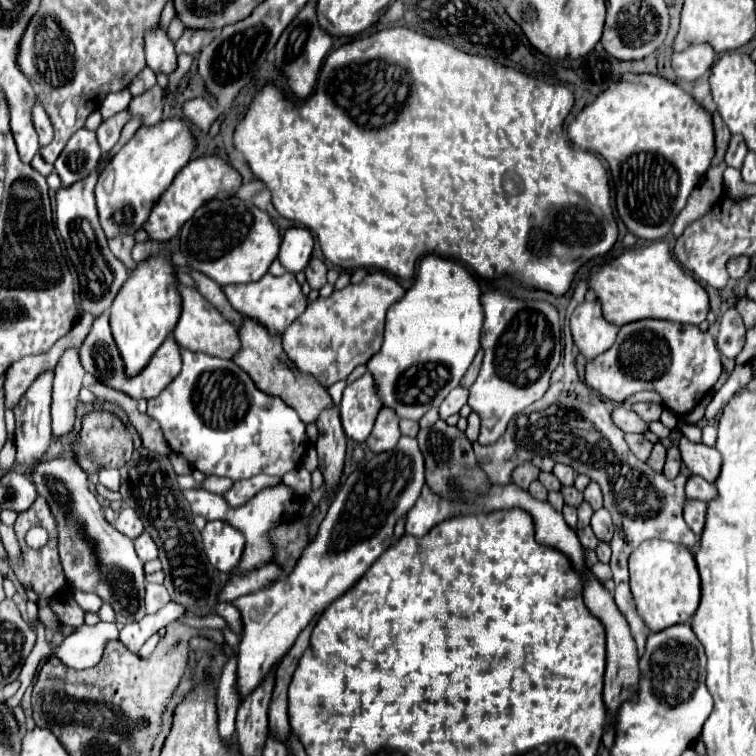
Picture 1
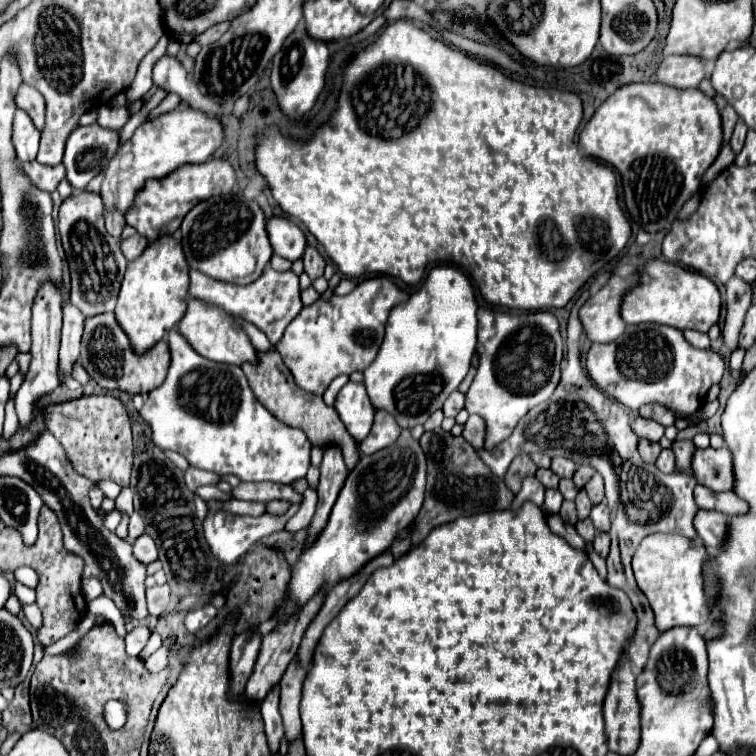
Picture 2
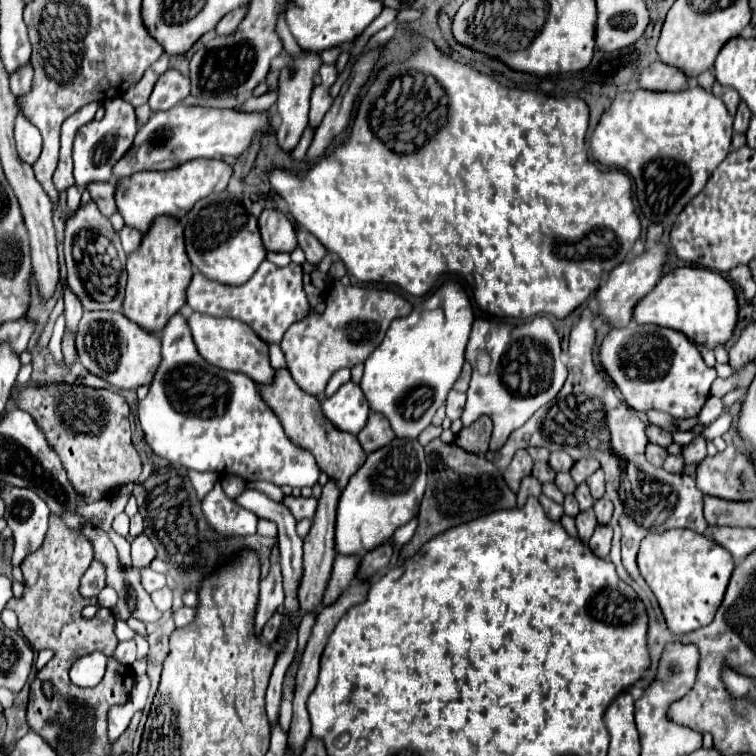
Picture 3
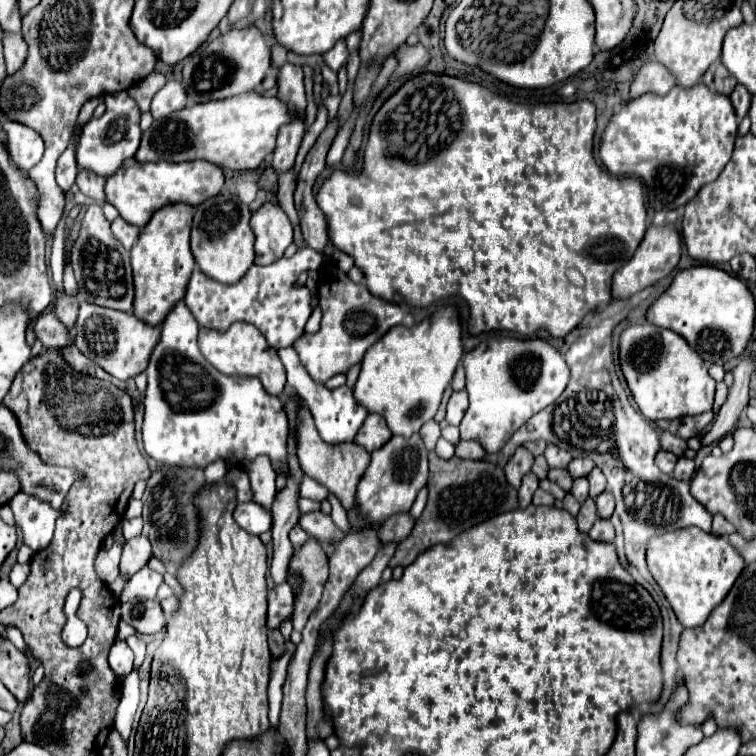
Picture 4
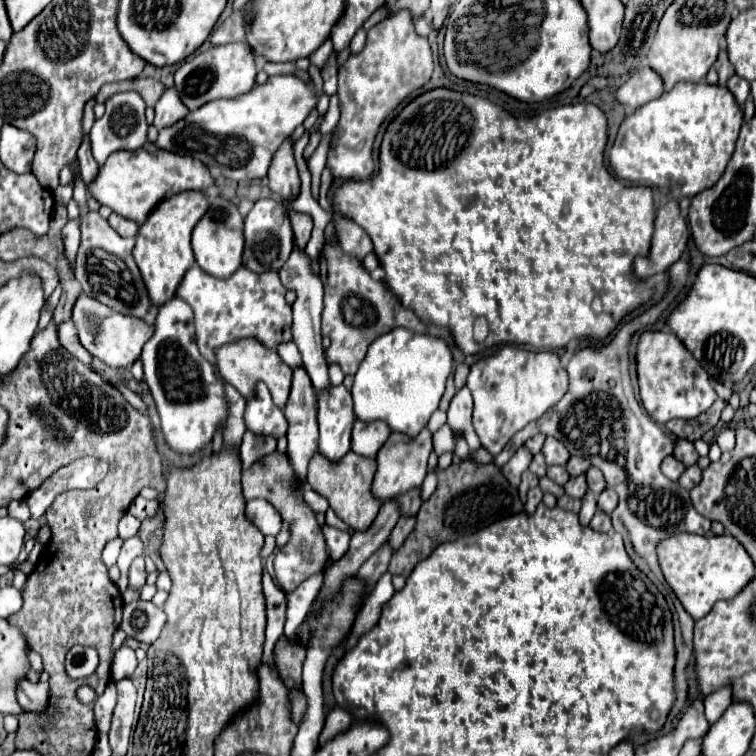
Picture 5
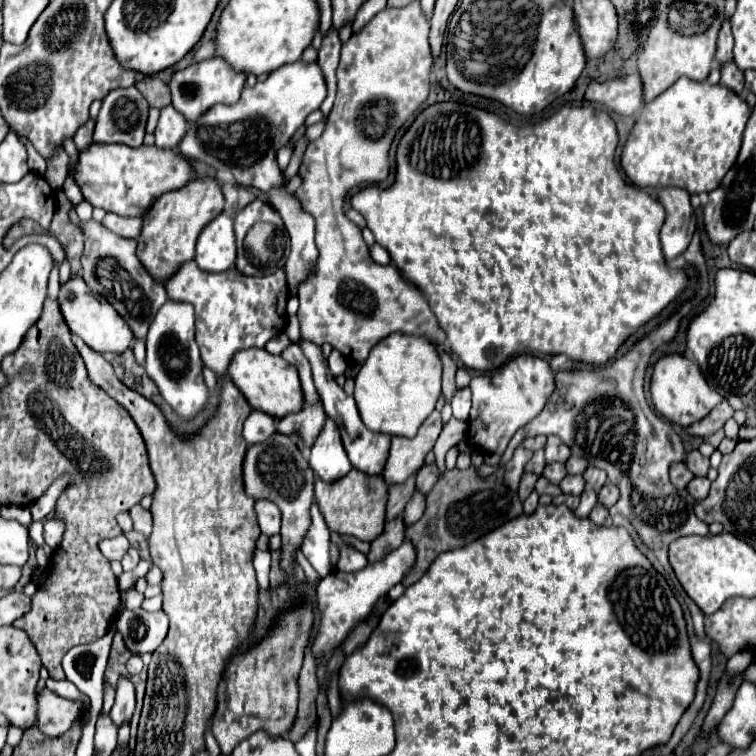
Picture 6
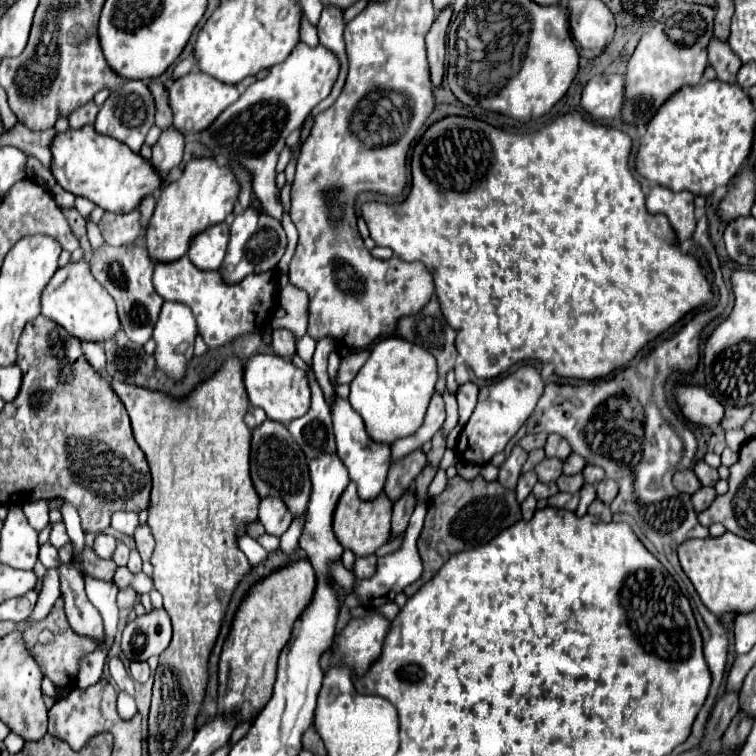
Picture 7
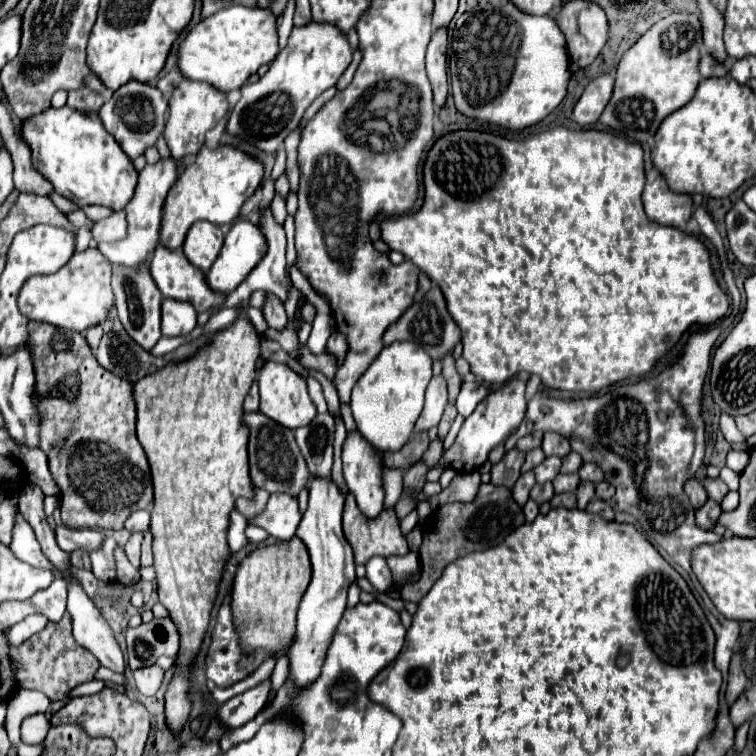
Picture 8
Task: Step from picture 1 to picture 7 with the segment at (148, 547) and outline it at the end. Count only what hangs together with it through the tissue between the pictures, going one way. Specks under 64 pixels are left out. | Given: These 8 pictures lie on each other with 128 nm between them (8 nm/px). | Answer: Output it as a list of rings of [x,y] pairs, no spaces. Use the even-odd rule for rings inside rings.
[[[98,534],[96,540],[94,540],[94,552],[100,558],[112,558],[116,544],[118,544],[118,540],[112,534]]]

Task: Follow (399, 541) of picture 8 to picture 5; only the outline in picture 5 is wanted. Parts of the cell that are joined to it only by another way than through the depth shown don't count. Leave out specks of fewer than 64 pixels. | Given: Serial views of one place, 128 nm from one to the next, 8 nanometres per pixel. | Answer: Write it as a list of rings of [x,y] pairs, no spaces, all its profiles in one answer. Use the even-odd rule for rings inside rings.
[[[314,452],[314,456],[308,462],[308,484],[312,490],[320,492],[330,508],[338,514],[338,518],[342,518],[350,528],[354,530],[364,530],[368,528],[368,524],[372,524],[372,520],[376,518],[376,512],[380,510],[380,500],[372,500],[370,494],[370,484],[372,484],[372,476],[376,472],[376,462],[372,458],[364,458],[356,452],[348,452],[342,460],[328,460],[324,454]]]

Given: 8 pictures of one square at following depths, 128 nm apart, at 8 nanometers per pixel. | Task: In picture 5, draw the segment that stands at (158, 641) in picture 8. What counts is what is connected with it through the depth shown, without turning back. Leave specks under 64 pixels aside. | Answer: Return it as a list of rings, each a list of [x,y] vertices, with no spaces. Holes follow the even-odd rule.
[[[132,602],[124,606],[120,628],[132,638],[152,644],[160,636],[164,622],[166,616],[162,608],[154,606],[152,602]]]

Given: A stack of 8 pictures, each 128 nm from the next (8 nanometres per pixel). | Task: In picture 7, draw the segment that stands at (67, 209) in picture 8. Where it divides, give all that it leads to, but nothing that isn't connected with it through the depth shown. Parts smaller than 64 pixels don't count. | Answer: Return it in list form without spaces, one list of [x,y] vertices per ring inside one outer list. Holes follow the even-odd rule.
[[[76,208],[64,210],[64,216],[66,216],[66,220],[68,220],[68,224],[70,224],[72,232],[74,232],[74,236],[78,238],[80,248],[84,250],[84,258],[86,258],[86,254],[92,250],[92,248],[90,248],[90,242],[88,242],[88,238],[86,238],[86,220],[78,214]]]

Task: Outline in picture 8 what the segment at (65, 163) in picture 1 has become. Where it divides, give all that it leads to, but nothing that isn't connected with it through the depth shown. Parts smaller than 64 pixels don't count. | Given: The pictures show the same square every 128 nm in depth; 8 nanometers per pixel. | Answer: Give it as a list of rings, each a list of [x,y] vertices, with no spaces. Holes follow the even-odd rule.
[[[130,80],[128,84],[124,84],[116,92],[112,92],[112,96],[100,108],[98,116],[100,116],[102,124],[104,124],[104,128],[122,146],[122,150],[132,160],[136,160],[162,134],[166,108],[168,108],[168,102],[166,102],[166,98],[162,96],[162,92],[156,86],[146,84],[146,82],[138,82],[138,80]]]

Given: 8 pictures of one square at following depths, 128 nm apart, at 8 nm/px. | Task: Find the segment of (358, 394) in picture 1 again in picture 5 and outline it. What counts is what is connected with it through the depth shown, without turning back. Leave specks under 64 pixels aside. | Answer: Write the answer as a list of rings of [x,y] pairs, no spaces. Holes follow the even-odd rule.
[[[282,344],[276,352],[280,354],[280,358],[282,358],[292,370],[296,370],[296,368],[302,366],[302,356],[300,356],[296,344]],[[344,385],[316,390],[320,440],[318,450],[330,460],[340,460],[350,450],[350,434],[356,422],[352,396]]]

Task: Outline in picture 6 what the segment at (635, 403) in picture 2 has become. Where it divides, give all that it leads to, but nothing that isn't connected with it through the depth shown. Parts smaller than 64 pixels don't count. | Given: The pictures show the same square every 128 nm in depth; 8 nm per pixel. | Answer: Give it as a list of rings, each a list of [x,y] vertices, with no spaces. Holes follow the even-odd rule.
[[[666,354],[660,356],[654,366],[652,366],[652,380],[650,380],[650,394],[652,394],[652,406],[658,414],[662,414],[668,422],[678,424],[682,428],[686,428],[688,424],[702,420],[712,406],[720,404],[724,398],[712,390],[708,386],[708,382],[704,380],[702,372],[698,370],[698,366],[686,356],[686,354]]]

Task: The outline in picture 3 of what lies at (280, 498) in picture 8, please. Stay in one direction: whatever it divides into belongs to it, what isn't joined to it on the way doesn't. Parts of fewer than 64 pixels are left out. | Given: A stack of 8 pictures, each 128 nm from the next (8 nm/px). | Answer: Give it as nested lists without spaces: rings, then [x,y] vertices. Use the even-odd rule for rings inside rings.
[[[216,484],[214,490],[202,500],[202,514],[208,526],[226,540],[234,536],[256,534],[258,516],[232,504],[232,500],[222,492],[220,484]]]

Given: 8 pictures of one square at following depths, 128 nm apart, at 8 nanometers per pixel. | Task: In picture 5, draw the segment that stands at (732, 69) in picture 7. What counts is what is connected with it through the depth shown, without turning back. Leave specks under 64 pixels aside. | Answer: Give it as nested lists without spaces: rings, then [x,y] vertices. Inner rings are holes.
[[[732,76],[726,86],[728,86],[728,90],[734,94],[736,102],[738,102],[740,106],[744,106],[746,98],[750,96],[750,84],[748,84],[744,78],[740,78],[740,76]]]

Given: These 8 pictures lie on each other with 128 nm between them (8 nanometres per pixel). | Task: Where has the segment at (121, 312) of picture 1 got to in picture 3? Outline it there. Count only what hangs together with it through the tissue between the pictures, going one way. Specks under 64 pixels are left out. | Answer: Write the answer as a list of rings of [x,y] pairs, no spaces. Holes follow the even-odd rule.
[[[156,220],[144,234],[144,240],[132,256],[128,256],[128,282],[122,314],[150,334],[160,334],[168,320],[186,304],[186,288],[192,278],[190,260],[184,250],[184,232],[178,220]]]

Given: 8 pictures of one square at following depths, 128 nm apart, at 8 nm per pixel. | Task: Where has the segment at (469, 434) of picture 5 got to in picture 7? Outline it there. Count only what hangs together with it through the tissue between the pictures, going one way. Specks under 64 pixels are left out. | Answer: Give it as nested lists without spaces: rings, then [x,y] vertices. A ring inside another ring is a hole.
[[[468,382],[458,388],[458,410],[460,410],[460,422],[468,422],[474,406],[476,406],[476,396],[478,396],[478,386]]]

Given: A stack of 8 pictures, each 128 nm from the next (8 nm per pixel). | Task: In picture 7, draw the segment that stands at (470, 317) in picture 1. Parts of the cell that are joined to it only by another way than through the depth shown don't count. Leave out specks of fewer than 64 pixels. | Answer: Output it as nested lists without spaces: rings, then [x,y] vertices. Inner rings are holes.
[[[386,338],[374,346],[370,358],[350,382],[350,404],[362,416],[372,440],[392,444],[398,438],[412,436],[420,428],[436,380],[438,362],[428,350],[404,338]]]

